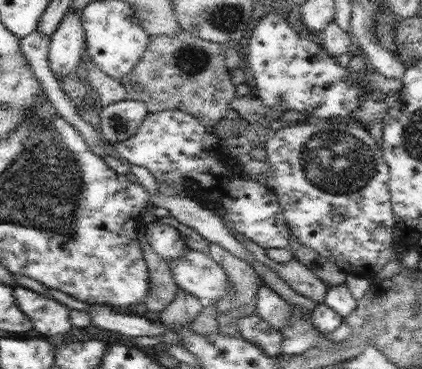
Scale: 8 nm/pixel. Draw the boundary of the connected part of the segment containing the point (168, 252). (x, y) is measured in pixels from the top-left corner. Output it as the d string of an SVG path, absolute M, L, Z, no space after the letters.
M155 220L148 226L145 234L156 254L166 261L181 258L188 251L188 244L183 235L175 228L163 224L161 220Z

